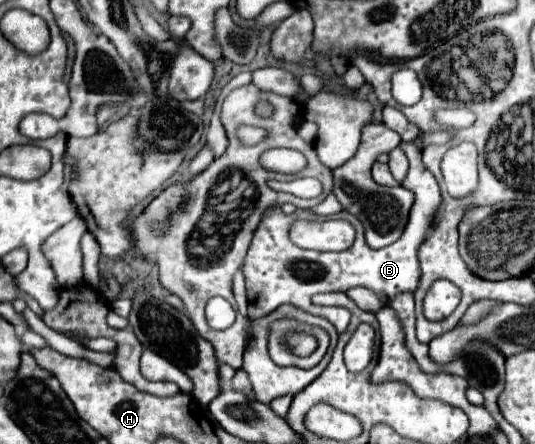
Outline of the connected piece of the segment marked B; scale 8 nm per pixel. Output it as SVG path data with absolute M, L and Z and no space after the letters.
M402 142L400 148L404 150L410 168L406 178L402 180L402 186L414 192L414 204L416 214L410 214L410 222L406 224L404 234L394 244L372 250L364 242L364 228L362 224L350 216L348 212L338 212L336 218L348 220L356 228L356 242L346 252L316 252L316 250L304 250L298 248L288 232L294 220L304 220L306 210L298 210L292 216L286 216L282 210L274 210L266 214L254 232L252 244L248 248L248 254L242 264L242 272L246 278L246 292L248 292L248 312L250 318L260 318L276 310L280 304L294 304L310 314L316 314L316 306L310 304L312 294L316 292L348 292L354 286L366 286L370 288L386 306L402 294L402 292L414 292L416 290L421 269L418 260L418 248L426 240L426 234L430 232L436 212L440 208L440 188L432 176L432 172L424 166L420 150L414 142Z

